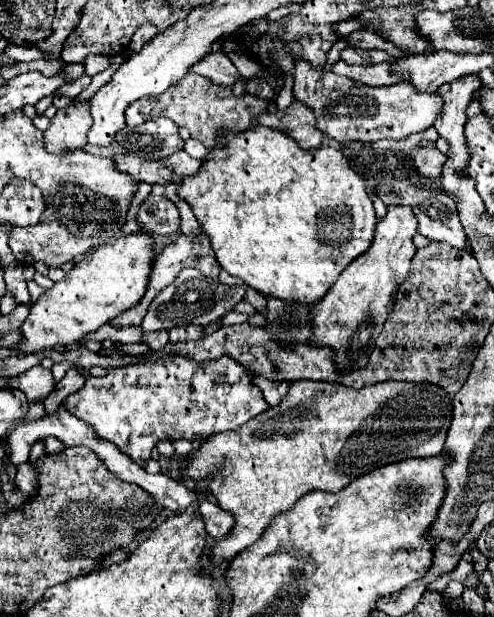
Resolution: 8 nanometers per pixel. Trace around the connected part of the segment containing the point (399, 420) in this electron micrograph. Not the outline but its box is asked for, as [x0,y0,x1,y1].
[182,380,452,560]

